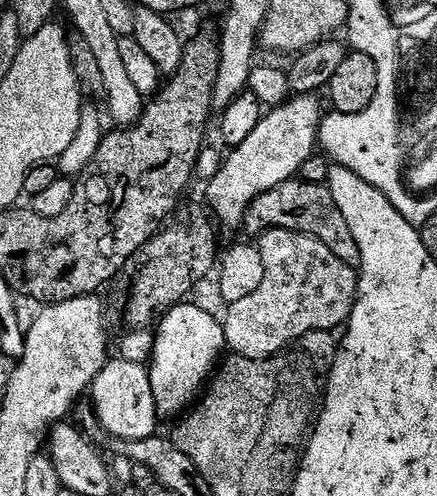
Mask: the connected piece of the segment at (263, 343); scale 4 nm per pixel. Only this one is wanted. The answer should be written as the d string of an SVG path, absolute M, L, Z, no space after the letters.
M267 229L259 234L258 248L266 275L262 275L262 284L254 295L238 299L238 303L227 306L228 314L222 317L224 340L227 348L235 356L245 357L251 361L264 361L283 353L299 337L307 333L320 333L323 329L336 329L347 322L352 308L356 306L358 296L358 273L352 269L319 236L310 233L295 233L289 229Z

